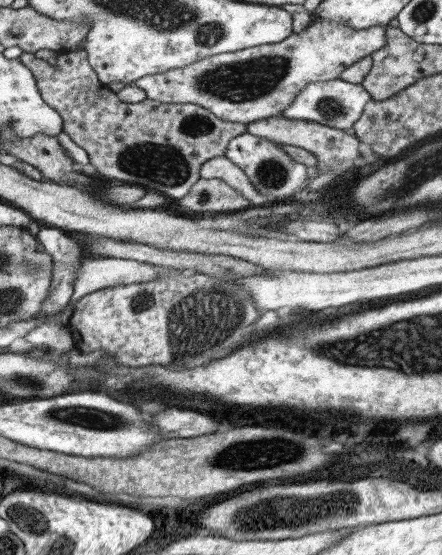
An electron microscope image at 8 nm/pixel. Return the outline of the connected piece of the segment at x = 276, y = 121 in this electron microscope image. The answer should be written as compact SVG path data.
M275 115L248 123L246 132L275 144L300 147L305 149L307 153L313 154L313 157L318 161L316 165L312 166L316 170L317 177L306 182L305 188L309 191L319 191L319 189L327 187L329 183L344 176L349 169L360 163L360 155L357 151L358 140L355 136L349 136L344 130L330 128L315 122L285 119L283 116Z

